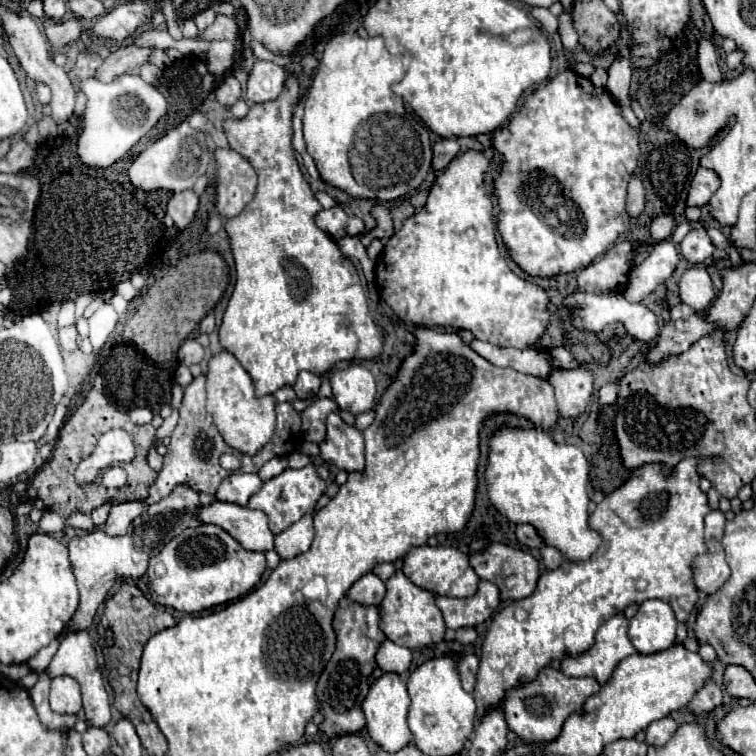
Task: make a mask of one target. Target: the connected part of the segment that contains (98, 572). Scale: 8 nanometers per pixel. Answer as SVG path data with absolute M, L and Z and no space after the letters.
M177 485L171 491L171 495L167 495L165 499L161 499L155 505L149 505L147 513L137 517L125 535L111 537L105 531L95 529L83 537L75 537L69 543L69 559L71 559L73 575L77 579L81 601L79 601L79 609L77 609L75 617L71 619L71 625L89 627L93 623L93 617L95 617L99 605L105 601L105 597L117 577L139 579L147 571L149 559L155 557L163 549L163 545L167 545L173 537L177 537L185 529L201 525L201 521L197 521L197 517L193 517L193 513L197 513L199 505L201 505L199 497L191 487Z

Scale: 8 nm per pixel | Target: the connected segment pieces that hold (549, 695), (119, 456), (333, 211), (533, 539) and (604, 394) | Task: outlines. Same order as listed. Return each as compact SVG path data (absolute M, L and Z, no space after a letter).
M543 667L539 675L531 683L521 683L519 687L513 687L505 695L505 719L511 731L515 731L523 741L553 741L563 721L571 715L581 711L587 697L595 695L601 689L597 679L593 677L565 677L559 669Z
M113 429L105 433L99 439L97 449L81 461L75 477L79 485L87 485L89 481L95 479L97 473L101 473L103 467L109 467L114 462L129 462L135 457L135 446L130 435L121 429Z
M335 205L335 207L331 207L331 209L323 209L323 211L315 217L317 225L319 225L323 231L327 231L333 239L341 239L341 237L347 235L347 233L345 233L347 221L349 221L349 217L347 217L347 213L345 213L339 205Z
M517 525L517 527L515 527L515 535L517 535L519 543L521 543L521 545L527 545L529 549L543 545L541 537L537 535L537 531L535 531L531 525Z
M609 383L609 385L603 385L598 391L598 403L599 405L611 405L617 401L617 385L615 383Z

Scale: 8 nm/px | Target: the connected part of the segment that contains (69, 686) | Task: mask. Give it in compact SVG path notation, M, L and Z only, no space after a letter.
M61 675L51 681L51 693L49 693L49 703L55 713L61 715L71 715L81 711L81 691L79 683L73 677Z

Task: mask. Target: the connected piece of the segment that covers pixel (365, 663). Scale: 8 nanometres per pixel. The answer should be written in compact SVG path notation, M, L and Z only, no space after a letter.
M347 597L339 601L339 607L333 617L333 629L337 637L337 647L329 665L323 669L317 681L317 699L319 707L323 709L325 721L319 725L319 731L327 737L357 733L365 727L365 715L361 709L361 701L369 691L369 675L377 667L375 653L385 639L383 631L379 629L379 609L377 607L363 607Z

